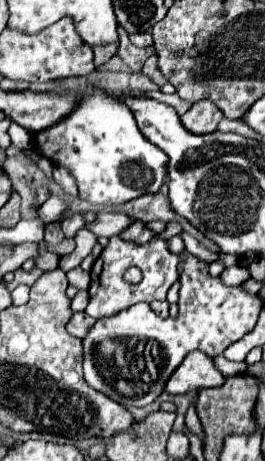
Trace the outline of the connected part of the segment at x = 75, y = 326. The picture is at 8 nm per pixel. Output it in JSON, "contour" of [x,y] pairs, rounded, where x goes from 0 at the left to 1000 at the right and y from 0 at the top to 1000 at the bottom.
{"contour":[[[275,677],[268,694],[253,698],[253,716],[260,716],[260,725],[313,733],[321,720],[328,720],[328,711],[351,707],[351,698],[358,698],[358,694],[351,694],[343,685],[328,685],[321,677]]]}

